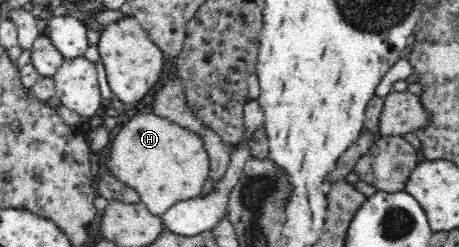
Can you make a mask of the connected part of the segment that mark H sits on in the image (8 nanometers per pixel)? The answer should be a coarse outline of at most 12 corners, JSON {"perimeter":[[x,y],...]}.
{"perimeter":[[152,112],[127,120],[105,169],[164,215],[210,173],[199,134]]}

